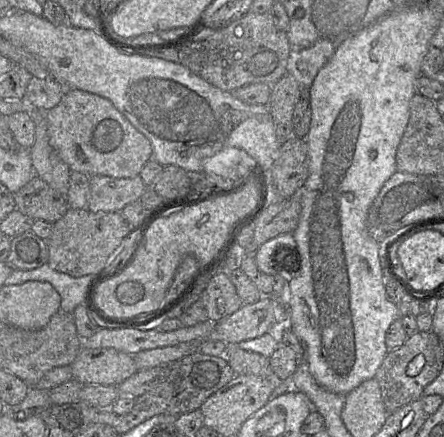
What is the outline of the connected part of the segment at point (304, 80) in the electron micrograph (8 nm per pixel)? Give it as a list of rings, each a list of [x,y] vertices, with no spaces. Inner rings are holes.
[[[322,39],[299,52],[298,82],[302,88],[310,88],[320,69],[332,58],[335,47],[331,40]]]

